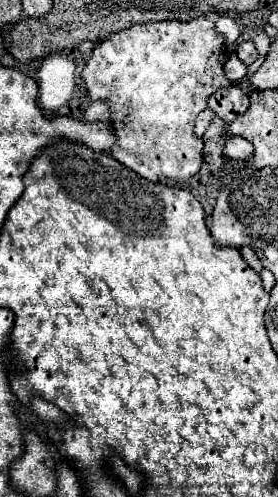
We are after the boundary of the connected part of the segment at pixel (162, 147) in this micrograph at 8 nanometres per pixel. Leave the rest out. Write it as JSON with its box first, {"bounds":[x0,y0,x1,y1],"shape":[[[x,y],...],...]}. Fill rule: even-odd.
{"bounds":[81,17,231,183],"shape":[[[207,17],[189,23],[135,23],[119,33],[113,33],[107,41],[99,43],[91,51],[91,57],[85,63],[81,77],[93,101],[105,99],[111,103],[111,123],[117,133],[117,141],[111,147],[111,155],[137,175],[153,183],[161,181],[161,177],[187,181],[189,177],[199,173],[203,165],[203,141],[193,135],[193,121],[197,113],[205,109],[205,101],[211,93],[231,85],[231,81],[223,73],[223,63],[223,37],[215,33],[215,23]]]}

